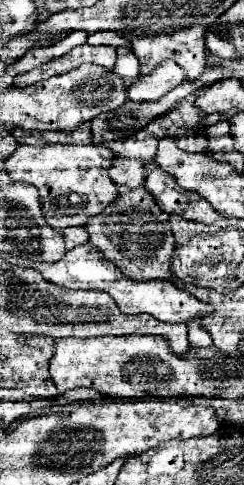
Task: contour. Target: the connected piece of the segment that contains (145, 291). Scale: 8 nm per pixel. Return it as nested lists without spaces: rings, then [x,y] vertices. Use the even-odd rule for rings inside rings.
[[[81,243],[75,249],[67,251],[57,263],[27,263],[29,267],[37,269],[43,279],[61,285],[65,289],[99,289],[99,291],[107,291],[117,305],[123,309],[123,313],[127,315],[135,315],[135,313],[147,313],[153,315],[155,319],[163,321],[163,323],[185,323],[191,317],[205,317],[209,313],[209,305],[195,299],[193,295],[189,295],[187,291],[175,287],[171,281],[163,281],[163,279],[155,279],[155,281],[133,281],[129,277],[125,277],[117,265],[113,265],[111,261],[107,261],[101,251],[97,251],[95,245]]]

